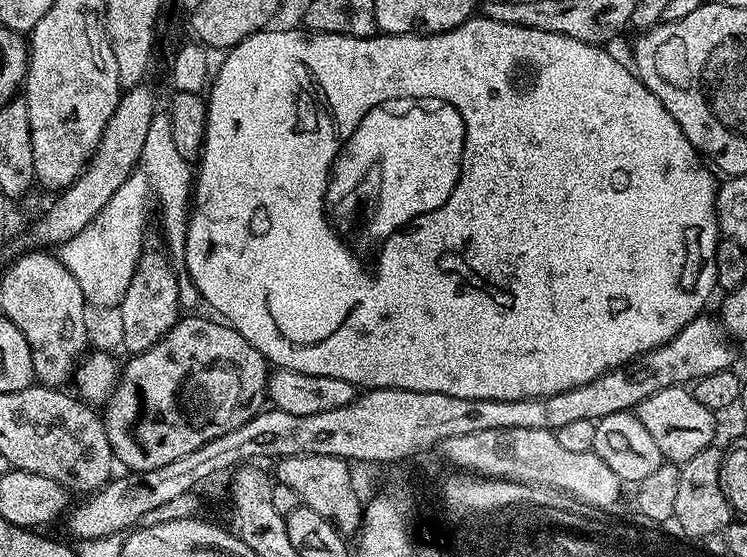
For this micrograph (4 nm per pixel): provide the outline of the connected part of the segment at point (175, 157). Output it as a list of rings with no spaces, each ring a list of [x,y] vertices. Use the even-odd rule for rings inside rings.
[[[166,112],[156,113],[151,120],[142,157],[130,178],[114,192],[114,197],[78,234],[57,247],[56,255],[78,282],[85,303],[100,307],[117,307],[124,300],[126,288],[137,268],[146,246],[144,232],[154,195],[158,200],[166,232],[169,253],[176,258],[185,252],[188,213],[194,192],[194,172],[191,163],[182,158],[174,143],[170,118]]]

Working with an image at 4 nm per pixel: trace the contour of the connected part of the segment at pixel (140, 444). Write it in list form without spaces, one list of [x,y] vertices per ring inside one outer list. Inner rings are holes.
[[[185,315],[154,346],[129,355],[129,360],[125,364],[123,361],[119,369],[111,396],[103,405],[102,419],[113,457],[119,463],[121,460],[129,473],[158,470],[158,466],[166,466],[174,462],[174,458],[198,450],[207,440],[238,430],[238,426],[250,422],[250,418],[265,407],[270,375],[268,361],[259,350],[250,346],[250,342],[246,342],[246,338],[242,338],[242,334],[235,332],[231,324],[196,315]],[[184,376],[213,376],[213,380],[205,388],[192,388],[180,396]]]

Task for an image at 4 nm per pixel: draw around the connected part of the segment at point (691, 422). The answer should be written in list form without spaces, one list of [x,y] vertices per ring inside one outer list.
[[[687,387],[667,388],[658,390],[658,394],[650,394],[650,398],[646,398],[634,409],[634,414],[642,426],[650,430],[665,461],[679,466],[694,458],[694,454],[702,454],[702,450],[713,447],[717,417],[706,406],[702,406],[695,391]]]

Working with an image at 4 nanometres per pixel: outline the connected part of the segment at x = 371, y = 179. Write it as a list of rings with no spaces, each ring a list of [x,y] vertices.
[[[446,103],[439,106],[420,106],[424,108],[412,108],[409,112],[388,112],[387,107],[381,106],[375,108],[374,111],[368,112],[366,118],[362,118],[362,122],[358,122],[358,126],[352,129],[352,137],[344,141],[343,148],[336,156],[336,162],[332,166],[328,188],[332,193],[349,196],[393,196],[398,198],[400,208],[408,208],[410,214],[418,214],[425,216],[434,210],[438,210],[450,198],[450,194],[454,190],[454,186],[460,177],[460,167],[462,166],[462,154],[464,153],[464,139],[466,138],[466,130],[462,122],[462,114],[458,114],[458,110],[454,110]]]

